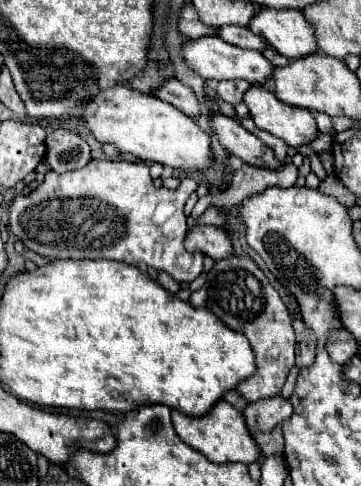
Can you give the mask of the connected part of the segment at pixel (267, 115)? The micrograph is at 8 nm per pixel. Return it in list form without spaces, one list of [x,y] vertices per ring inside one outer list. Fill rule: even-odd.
[[[250,86],[244,94],[244,104],[260,130],[270,132],[292,148],[310,144],[318,132],[314,116],[308,110],[280,102],[264,86]]]

